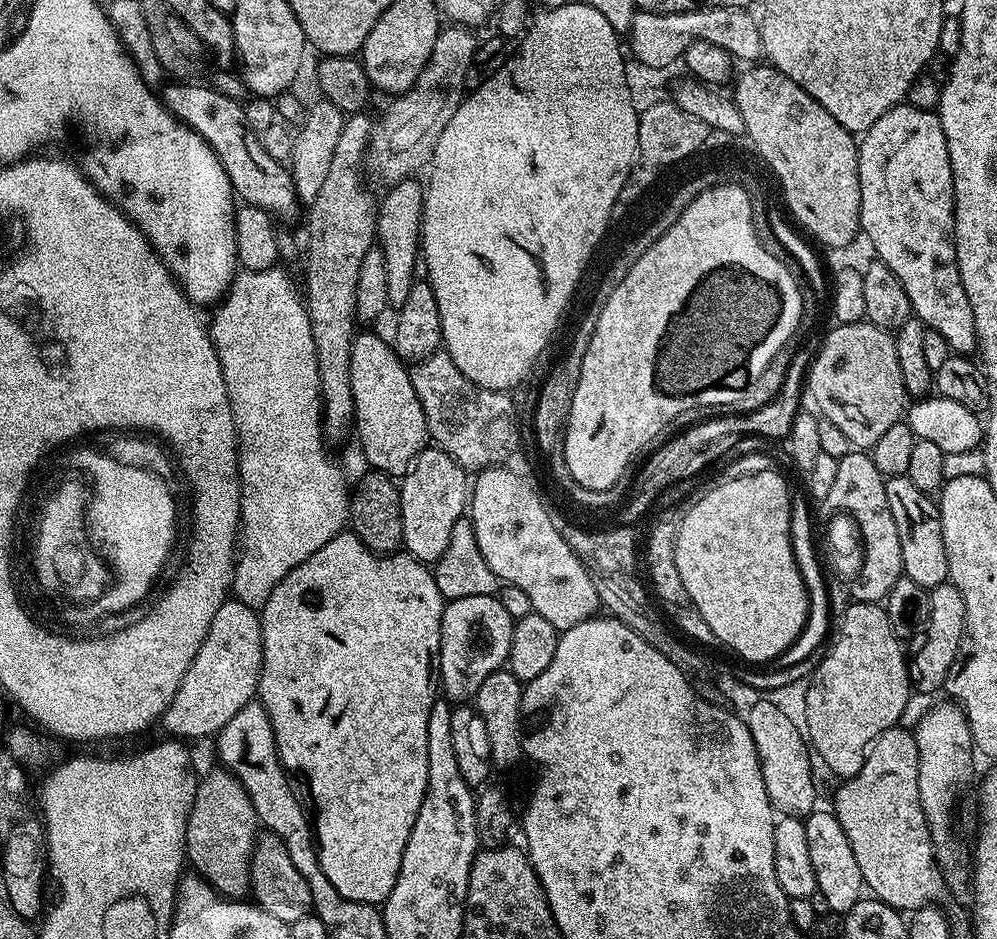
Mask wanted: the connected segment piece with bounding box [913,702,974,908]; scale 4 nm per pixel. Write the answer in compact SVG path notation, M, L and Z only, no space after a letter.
M947 702L948 704L940 704L936 707L934 707L932 710L928 711L922 718L922 720L919 722L917 728L914 728L913 736L918 744L918 758L919 758L919 766L918 766L918 790L916 793L914 793L916 796L918 796L921 799L922 803L922 810L923 813L926 814L926 820L927 820L927 828L930 830L930 836L931 836L931 844L932 849L934 850L935 854L935 862L936 865L938 865L939 870L943 876L943 881L945 882L946 891L949 894L950 898L954 898L954 902L957 905L960 905L961 907L968 908L973 905L973 898L972 898L972 881L971 881L971 871L969 870L967 861L965 862L960 859L960 846L957 842L957 840L954 838L954 832L952 830L952 810L954 808L954 796L956 794L956 790L958 788L958 784L960 780L965 776L966 772L969 770L971 764L972 764L972 756L974 757L974 745L972 742L972 735L970 734L970 728L969 728L969 722L968 719L965 717L965 714L963 711L961 711L958 704L954 702Z

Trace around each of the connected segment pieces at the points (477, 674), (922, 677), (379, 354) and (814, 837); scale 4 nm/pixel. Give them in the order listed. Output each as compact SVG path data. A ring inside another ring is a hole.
M471 596L445 603L440 623L438 684L449 701L471 701L478 686L507 665L513 623L506 606L496 596Z
M951 582L939 584L937 588L929 591L930 618L928 627L923 633L924 641L916 653L911 653L908 660L908 678L913 689L920 692L936 692L948 683L948 675L954 662L960 654L960 643L964 640L964 627L966 626L966 602L962 602L962 594Z
M357 331L350 350L350 390L354 398L354 436L360 439L360 448L368 459L368 468L391 478L403 477L416 455L429 443L430 437L422 402L411 384L411 374L395 347L376 332Z
M813 810L803 817L806 826L806 843L810 845L810 863L814 865L816 891L826 897L826 906L830 912L846 914L862 899L864 879L858 870L858 862L854 858L854 850L850 850L850 841L846 838L846 830L842 830L842 822L838 822L835 812L831 810Z

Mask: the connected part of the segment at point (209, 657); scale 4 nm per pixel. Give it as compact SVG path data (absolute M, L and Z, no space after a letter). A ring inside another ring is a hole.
M229 598L211 619L210 630L190 662L190 670L182 674L182 682L162 717L162 725L172 738L185 741L214 736L224 728L259 691L263 648L259 613L235 598Z

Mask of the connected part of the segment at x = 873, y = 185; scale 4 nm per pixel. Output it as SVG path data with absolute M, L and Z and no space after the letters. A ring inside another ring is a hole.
M901 102L886 110L874 126L870 126L858 140L858 182L860 183L860 232L872 243L875 259L887 266L898 278L912 307L912 316L924 323L925 329L942 334L949 349L956 354L976 352L974 314L970 314L970 300L962 290L962 278L956 261L954 234L954 186L950 170L950 156L946 150L946 134L942 134L936 112L918 110Z

